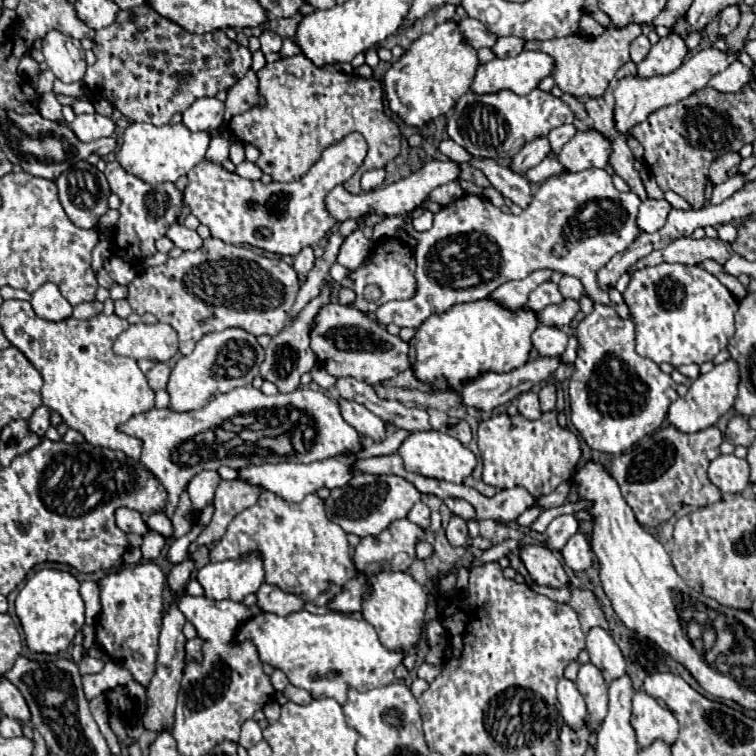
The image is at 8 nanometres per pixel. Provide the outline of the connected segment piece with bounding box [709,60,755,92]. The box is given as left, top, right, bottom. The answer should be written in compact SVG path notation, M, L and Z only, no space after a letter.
M735 60L727 70L713 76L709 80L709 86L719 92L737 92L739 88L743 88L743 84L747 84L751 80L755 80L751 76L751 70L747 66L743 66L739 60Z

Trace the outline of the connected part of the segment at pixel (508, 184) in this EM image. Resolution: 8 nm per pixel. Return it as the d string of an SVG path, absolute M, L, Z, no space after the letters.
M471 158L469 164L473 168L479 168L487 176L491 186L497 188L505 198L509 198L519 208L525 210L531 204L531 200L533 200L531 184L525 176L511 172L511 168L499 164L493 158Z

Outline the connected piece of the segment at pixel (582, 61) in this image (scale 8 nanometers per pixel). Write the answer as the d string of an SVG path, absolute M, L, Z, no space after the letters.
M629 24L621 30L617 28L607 28L601 36L597 38L583 38L579 34L571 34L565 38L555 38L555 40L533 40L525 44L525 50L539 50L549 54L555 64L551 70L551 78L555 84L565 92L573 96L601 96L615 72L629 60L629 44L641 34L639 24Z

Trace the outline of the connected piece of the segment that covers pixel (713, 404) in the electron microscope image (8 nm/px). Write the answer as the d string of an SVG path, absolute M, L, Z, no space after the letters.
M727 360L723 364L717 364L711 372L701 374L691 386L689 392L683 398L677 398L667 412L667 422L671 426L675 426L677 430L685 432L685 434L693 434L699 430L705 430L709 426L713 426L719 416L723 416L725 412L729 412L733 408L735 402L735 392L737 392L737 384L739 384L739 370L737 364L733 360Z

